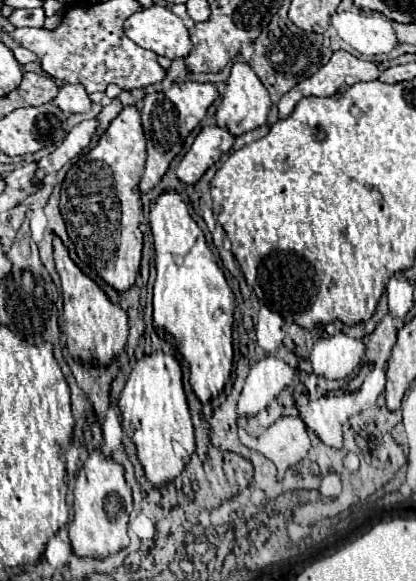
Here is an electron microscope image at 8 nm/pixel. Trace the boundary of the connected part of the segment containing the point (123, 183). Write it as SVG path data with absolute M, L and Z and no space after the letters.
M125 106L99 138L99 144L73 162L61 188L61 214L79 258L119 294L129 290L139 276L143 248L139 224L143 220L143 208L137 186L143 166L145 134L141 114L135 106Z

